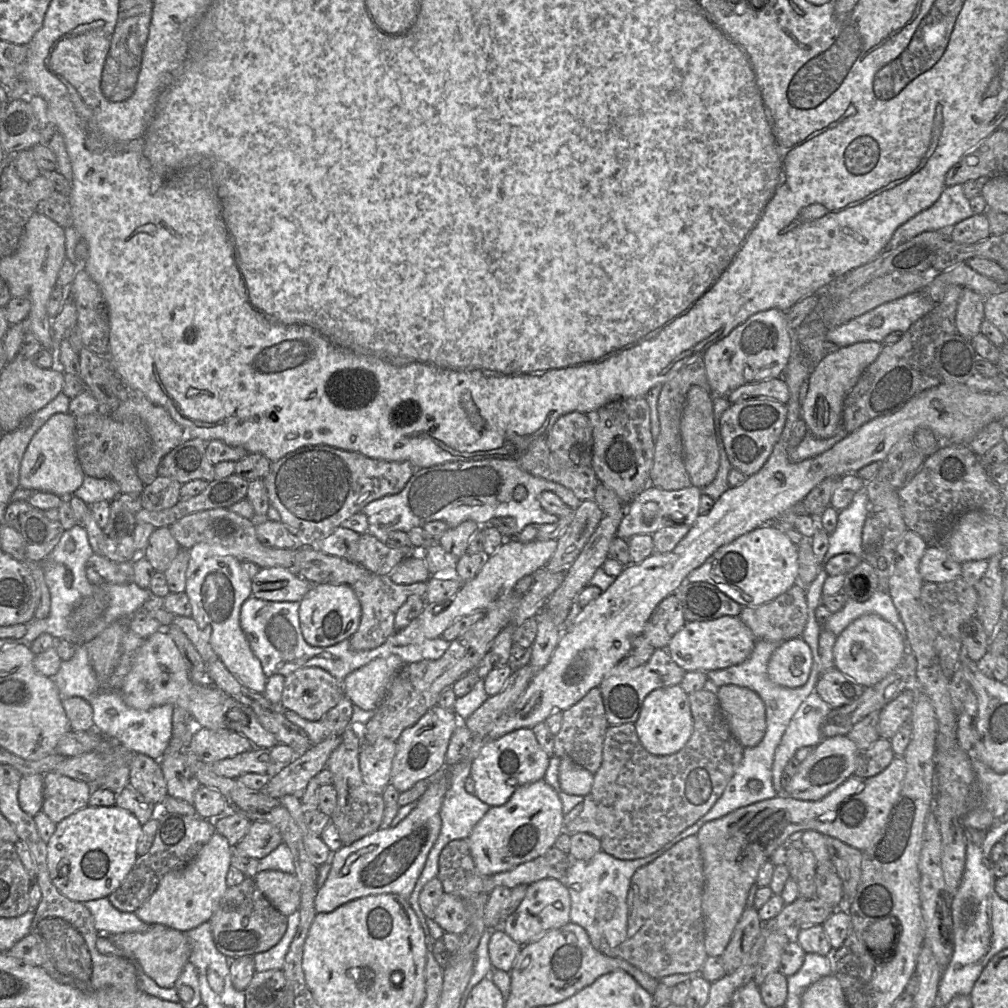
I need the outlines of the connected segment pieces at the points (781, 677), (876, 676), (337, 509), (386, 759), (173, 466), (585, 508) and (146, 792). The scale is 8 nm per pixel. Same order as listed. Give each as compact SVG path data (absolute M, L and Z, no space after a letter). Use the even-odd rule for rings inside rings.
M801 638L782 642L768 662L768 676L778 685L797 688L804 685L811 673L813 656L809 645Z
M876 614L854 620L837 636L833 648L834 667L863 687L872 686L902 664L907 644L895 626Z
M315 445L306 446L291 452L284 457L280 458L276 462L271 463L271 467L267 475L263 478L264 485L266 487L269 503L274 507L281 516L281 523L283 523L288 530L296 536L299 546L311 547L314 546L318 541L331 535L335 529L341 527L341 524L353 516L354 514L360 513L363 508L370 502L380 499L387 495L398 494L410 480L412 475L415 473L416 467L408 461L385 461L367 457L363 454L353 451L346 451L327 445Z
M390 739L360 745L359 768L365 786L372 793L381 795L390 783L395 750L396 741Z
M198 438L190 439L175 447L162 458L158 466L158 476L168 477L185 484L192 480L215 480L215 465L211 464L206 455L207 442Z
M585 500L577 507L573 520L557 538L557 548L545 568L550 572L566 572L576 560L602 517L595 500Z
M134 753L131 757L129 786L158 807L168 795L159 760L141 753Z

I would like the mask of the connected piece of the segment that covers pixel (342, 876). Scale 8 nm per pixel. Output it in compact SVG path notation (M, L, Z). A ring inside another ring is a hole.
M445 766L443 772L429 779L430 783L418 799L417 806L396 827L378 829L332 854L328 877L317 890L314 901L316 913L330 913L343 904L369 895L396 894L409 902L440 833L440 808L449 787L447 768Z

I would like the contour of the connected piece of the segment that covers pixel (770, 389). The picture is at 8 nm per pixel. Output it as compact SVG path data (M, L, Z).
M773 378L740 386L728 394L726 399L731 404L751 399L774 399L787 404L790 399L790 391L783 378Z

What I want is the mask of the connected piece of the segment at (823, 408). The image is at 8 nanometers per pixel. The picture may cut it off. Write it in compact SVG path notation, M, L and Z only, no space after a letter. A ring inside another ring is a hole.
M860 342L851 346L839 348L838 351L824 356L815 366L809 376L807 395L801 407L801 419L808 430L819 439L832 437L838 428L842 427L844 401L855 386L865 369L880 355L882 343Z

